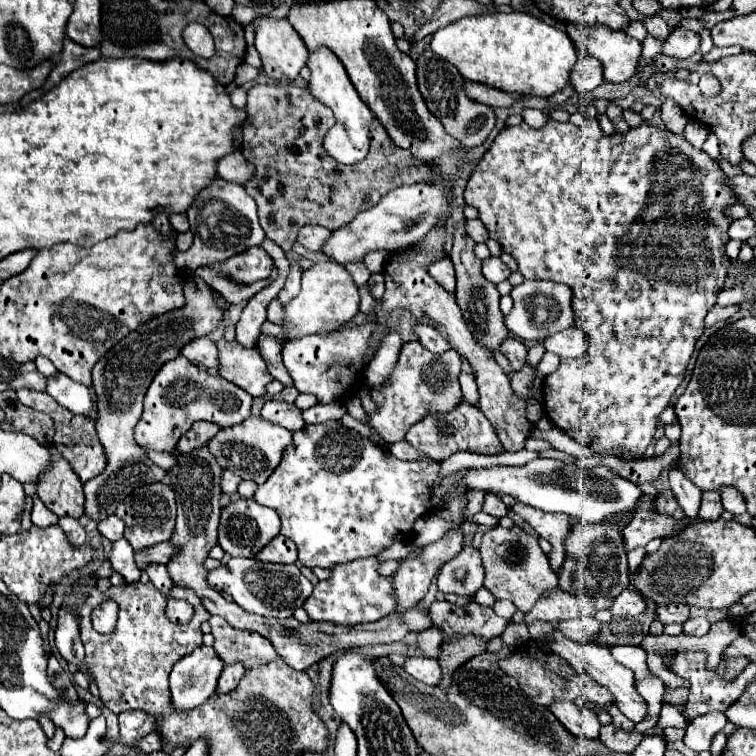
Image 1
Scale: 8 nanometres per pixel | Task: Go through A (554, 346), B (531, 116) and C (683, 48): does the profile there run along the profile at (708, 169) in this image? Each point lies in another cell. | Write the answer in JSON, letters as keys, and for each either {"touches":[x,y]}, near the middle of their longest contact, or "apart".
{"A":{"touches":[586,346]},"B":{"touches":[535,127]},"C":"apart"}

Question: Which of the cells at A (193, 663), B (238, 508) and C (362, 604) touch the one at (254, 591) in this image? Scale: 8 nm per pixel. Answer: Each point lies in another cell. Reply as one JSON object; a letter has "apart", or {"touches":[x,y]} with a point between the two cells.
{"A":"apart","B":{"touches":[244,556]},"C":{"touches":[308,596]}}

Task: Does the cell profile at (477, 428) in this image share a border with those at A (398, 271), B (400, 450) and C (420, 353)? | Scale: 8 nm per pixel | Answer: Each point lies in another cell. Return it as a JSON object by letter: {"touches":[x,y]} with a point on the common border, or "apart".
{"A":{"touches":[492,426]},"B":{"touches":[415,447]},"C":{"touches":[431,413]}}

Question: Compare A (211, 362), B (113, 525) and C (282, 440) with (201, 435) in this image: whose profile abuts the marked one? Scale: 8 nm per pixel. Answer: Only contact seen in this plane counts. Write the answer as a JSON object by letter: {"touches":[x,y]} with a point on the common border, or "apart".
{"A":"apart","B":"apart","C":{"touches":[212,436]}}

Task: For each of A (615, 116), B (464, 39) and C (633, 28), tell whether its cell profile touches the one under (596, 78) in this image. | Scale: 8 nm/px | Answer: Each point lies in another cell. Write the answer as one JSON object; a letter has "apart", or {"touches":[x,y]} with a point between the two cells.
{"A":"apart","B":{"touches":[571,69]},"C":"apart"}

